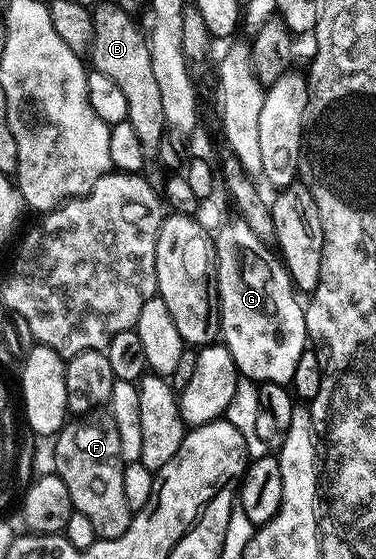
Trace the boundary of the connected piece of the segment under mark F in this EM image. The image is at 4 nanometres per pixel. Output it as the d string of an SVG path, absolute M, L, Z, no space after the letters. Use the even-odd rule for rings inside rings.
M93 413L88 417L66 422L55 436L55 471L63 485L67 485L67 493L71 493L73 510L83 513L83 517L91 521L98 539L114 539L127 533L135 513L127 505L127 497L123 493L125 463L119 449L119 429L115 429L112 417L105 413Z

